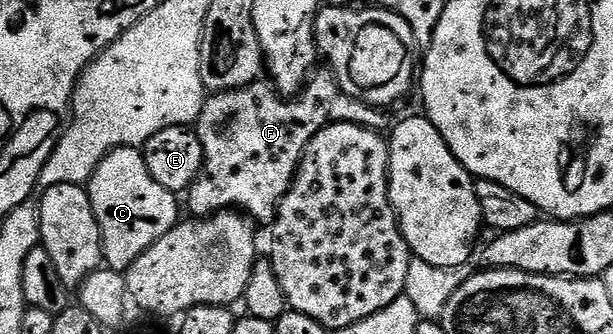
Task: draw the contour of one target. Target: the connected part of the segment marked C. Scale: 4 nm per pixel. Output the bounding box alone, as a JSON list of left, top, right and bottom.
[86,146,182,271]

